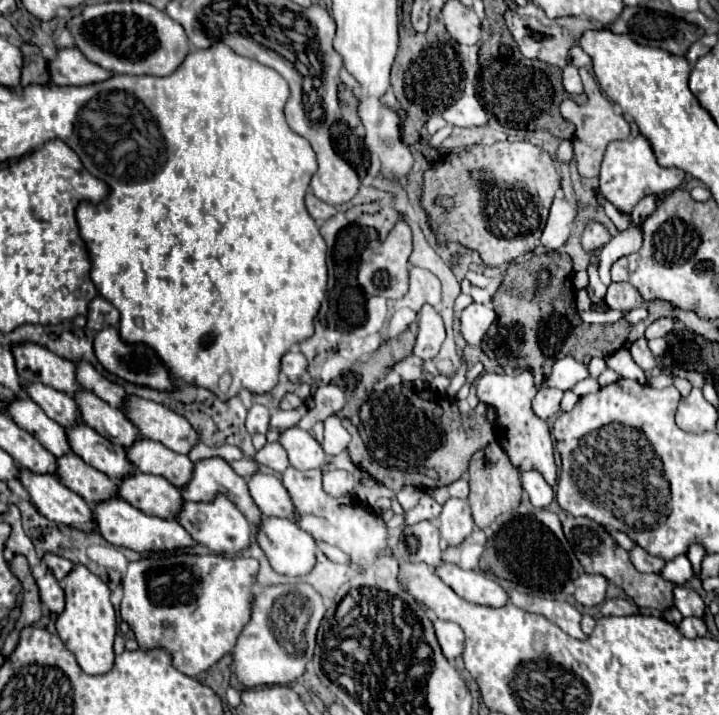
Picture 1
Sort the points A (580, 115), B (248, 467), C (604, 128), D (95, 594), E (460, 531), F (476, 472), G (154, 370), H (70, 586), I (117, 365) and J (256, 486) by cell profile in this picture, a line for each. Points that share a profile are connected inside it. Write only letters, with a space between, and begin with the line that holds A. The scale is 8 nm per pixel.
A C
B
D H
E
F
G I
J

